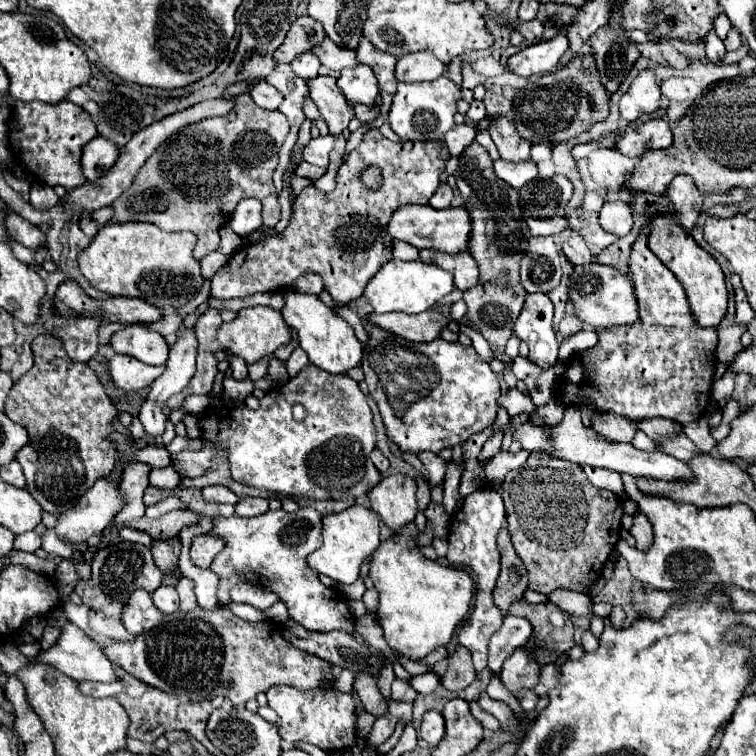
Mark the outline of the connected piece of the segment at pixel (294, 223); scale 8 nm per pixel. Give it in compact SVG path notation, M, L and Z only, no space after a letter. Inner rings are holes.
M376 128L368 130L364 134L362 142L358 144L358 148L354 148L350 152L348 162L338 168L336 188L332 192L322 192L314 186L304 188L296 196L292 218L290 218L286 230L278 236L268 236L264 240L264 244L256 242L256 244L250 244L248 250L242 248L240 252L236 252L230 258L228 266L214 274L212 296L226 300L226 298L246 298L246 296L258 294L258 292L278 292L278 290L286 288L288 284L292 284L298 276L314 272L314 274L322 276L324 290L330 292L334 302L350 304L352 300L362 296L368 280L376 274L376 270L392 260L392 236L388 232L388 222L390 222L390 216L394 214L394 210L398 210L400 206L406 206L406 204L428 204L428 200L434 196L434 192L440 184L440 174L444 172L448 158L450 158L448 146L444 146L444 142L440 142L440 140L396 144L396 142L390 142L388 138L384 138L380 134L380 130L376 130ZM370 164L376 164L382 168L384 186L378 192L370 192L360 182L360 172Z

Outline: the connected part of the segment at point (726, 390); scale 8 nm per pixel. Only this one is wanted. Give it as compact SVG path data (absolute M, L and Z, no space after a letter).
M728 370L720 380L716 380L714 384L712 384L712 396L720 402L720 400L724 400L724 398L728 398L730 394L732 394L732 390L734 390L734 374Z

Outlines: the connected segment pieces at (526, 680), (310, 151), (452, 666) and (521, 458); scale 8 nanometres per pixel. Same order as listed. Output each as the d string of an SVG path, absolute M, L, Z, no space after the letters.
M518 648L504 662L500 678L510 692L518 692L520 688L534 688L540 678L540 666L536 664L534 656L528 650Z
M330 134L310 140L310 144L304 148L304 160L314 166L328 166L328 154L332 146L334 146L334 138Z
M458 646L456 652L450 656L446 674L442 676L444 688L448 688L452 692L460 692L474 682L474 676L476 676L476 670L472 666L470 652L464 646Z
M522 450L518 454L510 454L510 452L498 452L490 462L488 466L485 466L485 482L488 486L492 486L494 490L500 490L504 478L510 470L514 468L520 468L524 462L526 462L528 454Z

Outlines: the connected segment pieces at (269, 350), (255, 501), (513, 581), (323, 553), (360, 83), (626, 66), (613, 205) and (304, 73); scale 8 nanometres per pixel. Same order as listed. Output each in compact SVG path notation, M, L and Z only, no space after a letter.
M254 306L254 308L240 310L238 318L234 322L228 322L228 324L224 322L218 328L216 338L224 348L230 348L230 352L234 356L240 356L250 366L250 364L262 360L264 356L274 354L274 350L280 348L282 344L288 344L292 338L292 332L278 310L268 308L268 306Z
M242 498L236 504L236 516L260 516L268 512L268 500L266 498Z
M502 526L498 534L498 548L502 552L502 570L496 584L494 600L496 600L496 606L502 610L502 614L506 614L510 604L524 596L528 588L528 572L522 560L516 556L516 550L510 542L510 532L506 526Z
M350 506L344 512L324 516L324 544L308 556L308 564L318 574L326 574L340 584L352 584L360 578L362 562L380 546L380 518L364 506Z
M358 64L356 68L342 70L342 76L338 78L338 84L344 90L350 104L356 104L356 102L372 104L378 90L380 90L372 68L366 66L366 64Z
M618 4L618 8L612 12L612 20L604 28L596 30L596 34L590 38L600 82L608 94L618 90L640 56L636 44L628 40L626 32L620 28L620 6L622 4Z
M606 202L600 210L600 224L606 232L626 236L632 230L632 210L626 202Z
M302 52L292 60L292 70L296 72L296 76L300 76L304 80L316 78L318 68L320 68L320 60L312 52Z

